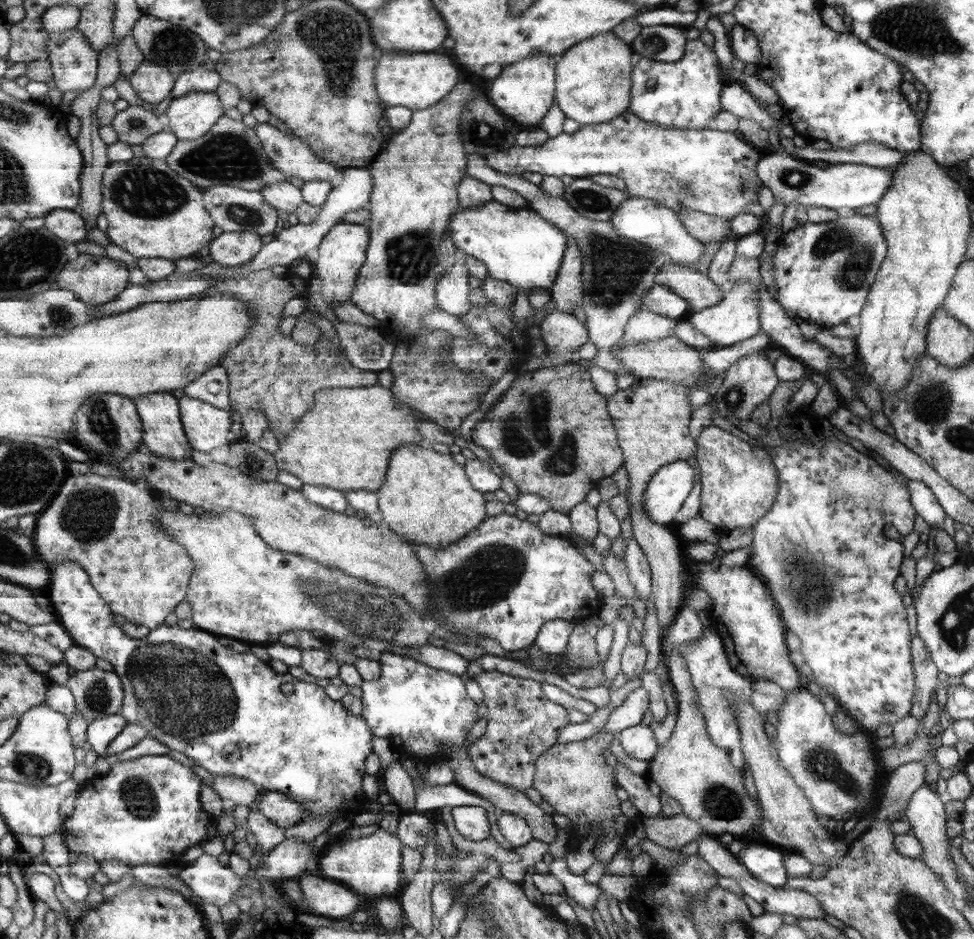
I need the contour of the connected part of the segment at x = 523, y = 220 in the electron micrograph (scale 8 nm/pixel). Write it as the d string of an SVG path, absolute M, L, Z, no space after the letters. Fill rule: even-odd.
M496 201L457 210L451 218L450 233L460 251L487 265L489 276L522 288L527 294L532 288L551 290L568 241L560 227L531 208L508 208Z

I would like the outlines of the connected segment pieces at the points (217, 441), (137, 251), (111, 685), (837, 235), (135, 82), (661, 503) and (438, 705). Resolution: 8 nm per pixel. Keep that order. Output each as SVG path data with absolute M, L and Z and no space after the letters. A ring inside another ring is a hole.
M184 396L179 400L183 430L191 446L200 452L211 450L230 443L230 414L226 410L214 408L202 400Z
M146 156L134 157L126 162L112 162L104 171L102 181L103 200L101 209L108 220L107 235L111 244L116 244L130 252L135 259L167 258L176 261L179 258L196 256L196 252L214 238L212 214L203 202L204 191L187 178L174 172L165 159L153 159Z
M97 666L88 671L76 671L65 684L72 691L75 698L76 708L88 722L94 718L100 718L107 714L119 713L124 691L120 677L113 671L105 672Z
M855 213L852 217L838 217L830 222L807 223L782 233L774 254L776 302L794 312L797 321L805 321L825 327L846 323L850 316L859 316L867 304L876 273L887 256L887 241L882 225L874 216Z
M144 60L129 78L138 98L157 105L170 96L175 83L176 74L157 63Z
M676 460L662 466L643 492L647 515L658 525L669 526L696 482L696 470L688 461Z
M384 651L378 655L378 661L382 668L380 678L372 681L363 680L360 686L363 692L363 709L359 715L366 719L367 725L376 736L387 738L393 745L400 744L416 760L432 763L449 758L458 746L466 742L468 734L471 733L470 728L474 730L474 724L478 724L476 720L479 704L466 694L465 680L459 675L451 674L450 671L437 670L418 659L408 658L407 655Z

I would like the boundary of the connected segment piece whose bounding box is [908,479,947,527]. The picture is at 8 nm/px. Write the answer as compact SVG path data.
M908 479L910 501L929 526L942 527L947 514L927 484Z

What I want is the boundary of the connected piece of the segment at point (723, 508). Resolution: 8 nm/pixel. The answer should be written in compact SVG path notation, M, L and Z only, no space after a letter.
M716 425L705 427L695 444L695 458L702 471L699 516L720 534L737 528L753 528L775 504L779 492L779 474L768 451L748 444Z

